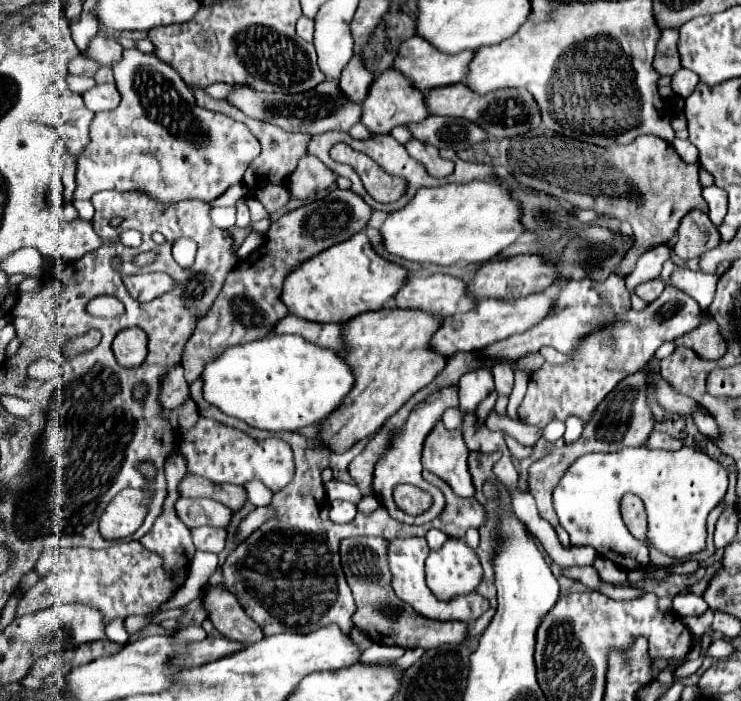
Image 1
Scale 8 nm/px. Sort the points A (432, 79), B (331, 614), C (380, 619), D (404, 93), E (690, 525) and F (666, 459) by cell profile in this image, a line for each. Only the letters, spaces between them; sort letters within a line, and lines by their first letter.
A
B
C
D
E F

